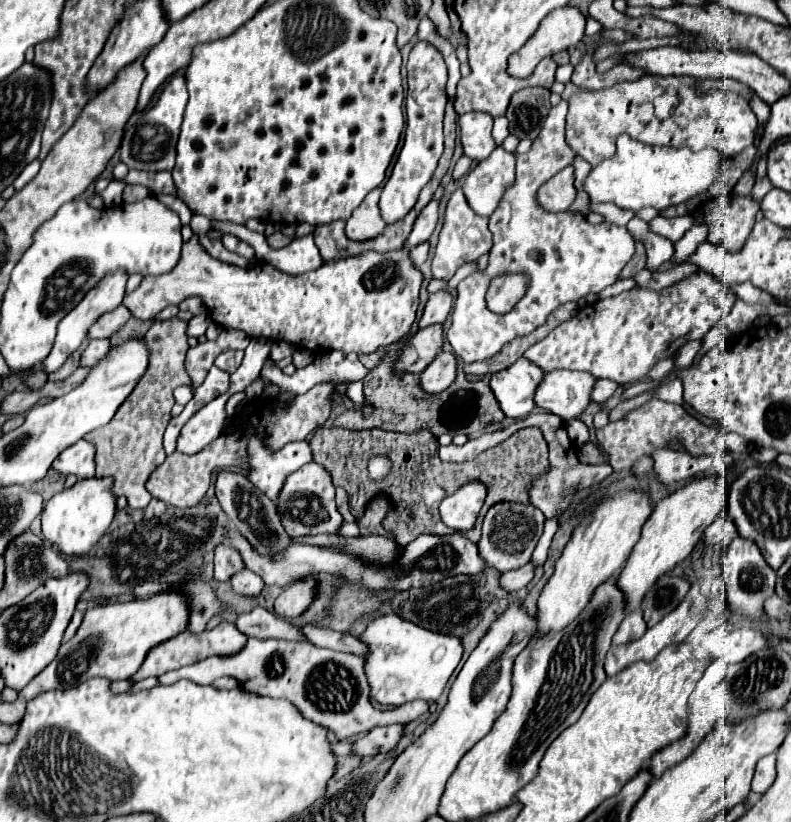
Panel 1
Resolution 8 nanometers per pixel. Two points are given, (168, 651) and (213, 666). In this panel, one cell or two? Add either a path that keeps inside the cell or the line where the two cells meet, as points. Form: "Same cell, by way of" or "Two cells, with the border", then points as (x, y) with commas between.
Two cells, with the border (158, 678), (160, 675), (168, 673), (168, 671), (206, 660), (208, 657), (231, 657), (236, 655), (236, 653), (241, 653), (249, 638)

